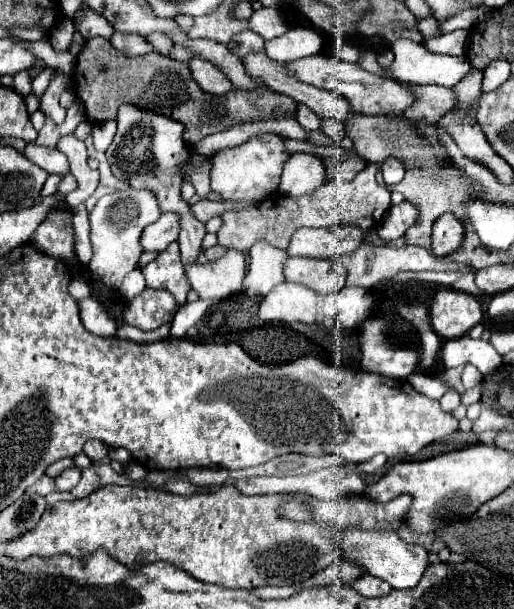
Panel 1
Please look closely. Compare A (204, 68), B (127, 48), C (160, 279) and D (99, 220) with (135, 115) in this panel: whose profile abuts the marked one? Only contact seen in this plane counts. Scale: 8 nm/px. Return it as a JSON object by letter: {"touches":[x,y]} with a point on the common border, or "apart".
{"A":"apart","B":"apart","C":{"touches":[179,254]},"D":{"touches":[151,190]}}

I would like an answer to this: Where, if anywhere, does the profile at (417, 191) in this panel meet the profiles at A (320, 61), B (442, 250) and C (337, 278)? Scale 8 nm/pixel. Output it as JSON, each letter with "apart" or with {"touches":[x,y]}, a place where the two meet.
{"A":{"touches":[377,115]},"B":{"touches":[439,216]},"C":"apart"}

